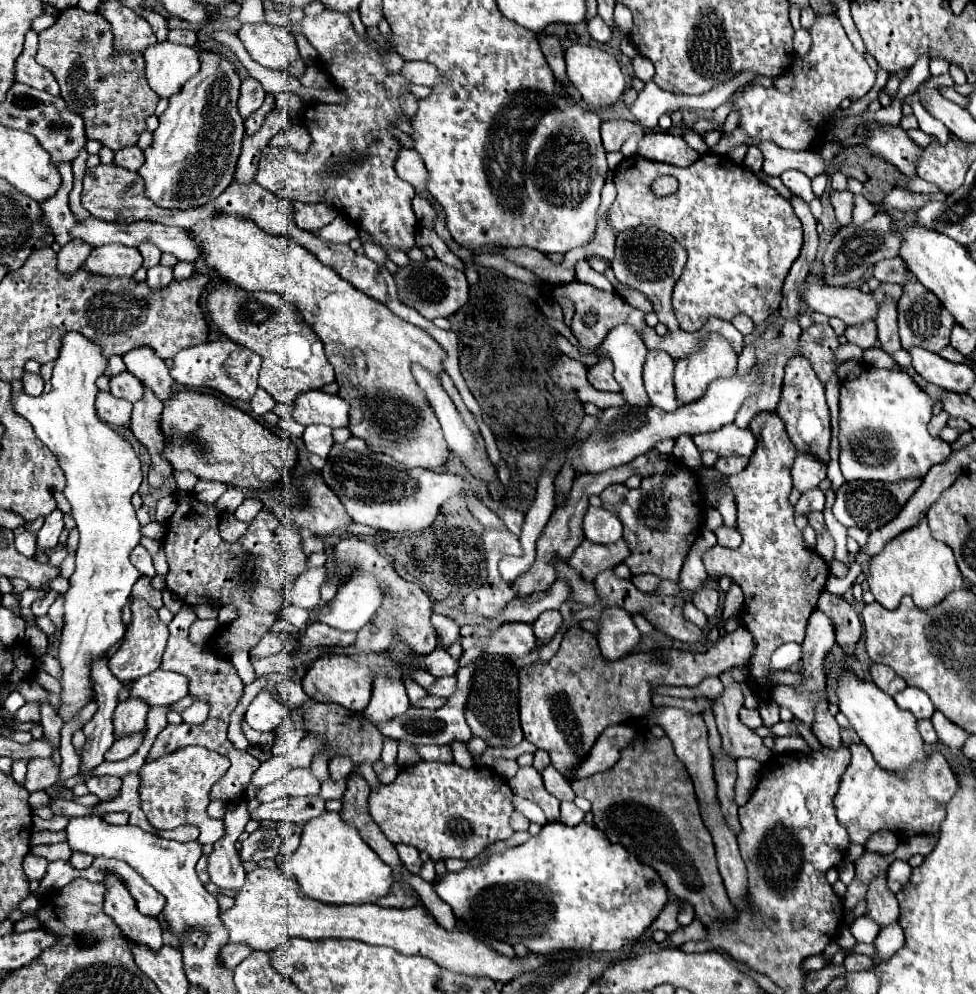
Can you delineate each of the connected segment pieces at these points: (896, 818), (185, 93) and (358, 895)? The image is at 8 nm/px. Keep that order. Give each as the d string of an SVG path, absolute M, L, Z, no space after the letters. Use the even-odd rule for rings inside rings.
M854 743L850 751L852 761L840 779L834 809L852 843L864 845L870 835L880 829L894 831L900 839L938 833L940 821L946 817L946 805L958 789L954 771L940 751L928 753L926 763L916 763L910 767L906 777L902 773L882 769L864 743Z
M200 49L198 57L200 71L188 83L184 83L180 93L176 93L170 99L168 109L160 115L160 125L154 131L154 143L144 151L146 163L138 171L144 179L146 197L162 209L192 209L206 205L232 183L236 173L240 143L244 137L244 121L236 109L240 77L236 73L236 67L228 61L228 57L218 51Z
M328 811L304 825L300 845L290 855L286 865L290 877L300 885L300 891L324 903L376 903L390 891L390 885L394 883L392 869L380 857L376 857L376 853L362 841L360 835L356 835L356 829L346 825L338 813Z

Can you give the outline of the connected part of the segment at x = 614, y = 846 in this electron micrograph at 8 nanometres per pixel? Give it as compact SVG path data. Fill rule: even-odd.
M560 821L548 823L536 837L526 843L490 855L480 867L466 867L460 873L446 873L434 883L436 893L446 901L458 925L470 933L478 933L482 941L498 939L510 945L522 943L534 953L548 953L554 949L588 951L588 953L616 953L628 941L642 937L650 923L658 917L670 901L670 893L656 871L640 863L620 843L612 843L600 829L588 823L568 827Z

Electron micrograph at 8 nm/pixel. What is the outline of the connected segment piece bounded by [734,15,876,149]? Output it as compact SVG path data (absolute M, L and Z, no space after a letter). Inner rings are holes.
M836 15L816 17L810 29L812 49L802 57L802 71L794 77L794 91L780 93L774 87L748 87L736 101L734 109L742 113L740 127L756 137L774 141L784 149L810 149L814 147L816 133L823 130L826 113L840 107L842 99L864 97L876 81L876 73L868 67L866 59L852 47Z

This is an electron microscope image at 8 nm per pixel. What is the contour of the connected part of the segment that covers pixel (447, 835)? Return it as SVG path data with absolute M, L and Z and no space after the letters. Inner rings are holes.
M418 761L416 765L402 767L390 785L382 785L376 793L370 793L368 813L392 843L408 843L418 851L426 851L434 861L448 857L472 859L494 841L508 839L514 833L510 827L510 817L515 810L512 795L508 783L488 767L464 769L458 763Z

